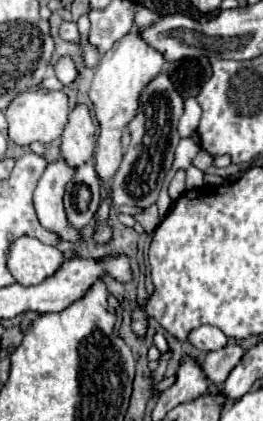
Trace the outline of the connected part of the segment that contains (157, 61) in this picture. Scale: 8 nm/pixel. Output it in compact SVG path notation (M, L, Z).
M132 29L126 37L122 37L114 47L102 55L96 75L90 87L90 101L94 105L94 115L100 123L100 133L96 139L96 149L94 149L94 161L96 161L96 175L98 179L110 189L110 181L116 175L120 161L122 161L122 135L128 127L128 123L136 117L138 111L138 97L142 89L164 71L164 57L158 51L152 51Z

